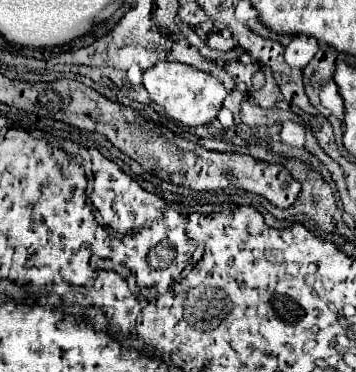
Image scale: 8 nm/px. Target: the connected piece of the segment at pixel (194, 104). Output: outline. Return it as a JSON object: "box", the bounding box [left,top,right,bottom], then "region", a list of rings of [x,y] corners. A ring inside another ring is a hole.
{"box":[143,62,227,126],"region":[[[157,62],[155,68],[143,72],[143,86],[155,104],[163,106],[171,118],[183,122],[185,126],[209,124],[227,98],[225,86],[215,76],[181,62]]]}

